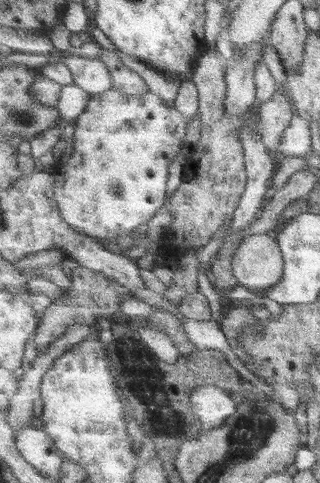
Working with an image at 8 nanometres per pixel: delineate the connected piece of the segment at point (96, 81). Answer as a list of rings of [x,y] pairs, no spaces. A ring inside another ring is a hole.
[[[70,49],[57,50],[61,61],[65,62],[73,72],[78,86],[87,90],[93,97],[114,89],[114,80],[107,63],[103,63],[101,58],[91,60],[91,58],[73,55],[70,51]]]

